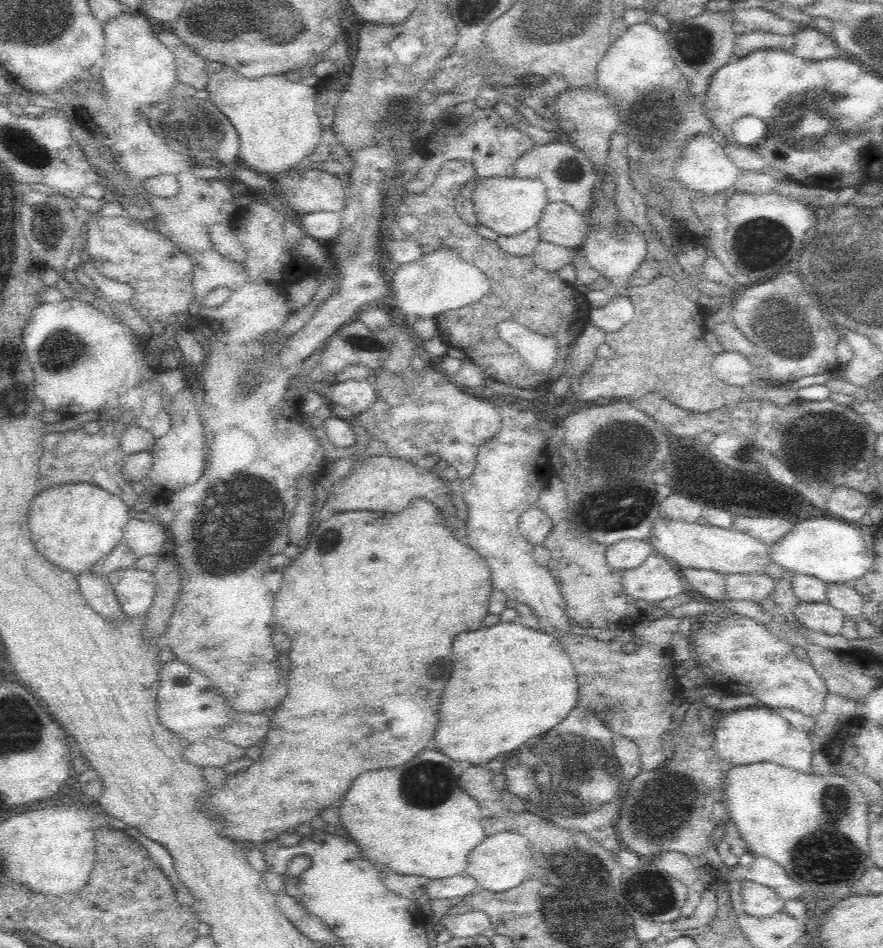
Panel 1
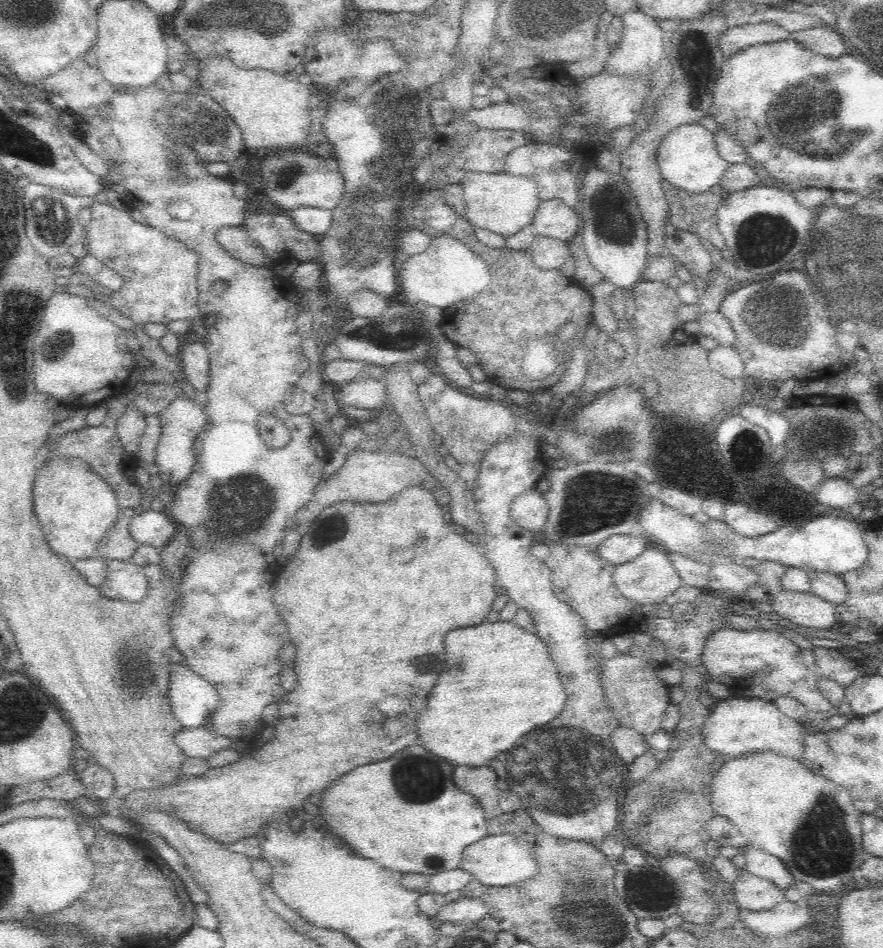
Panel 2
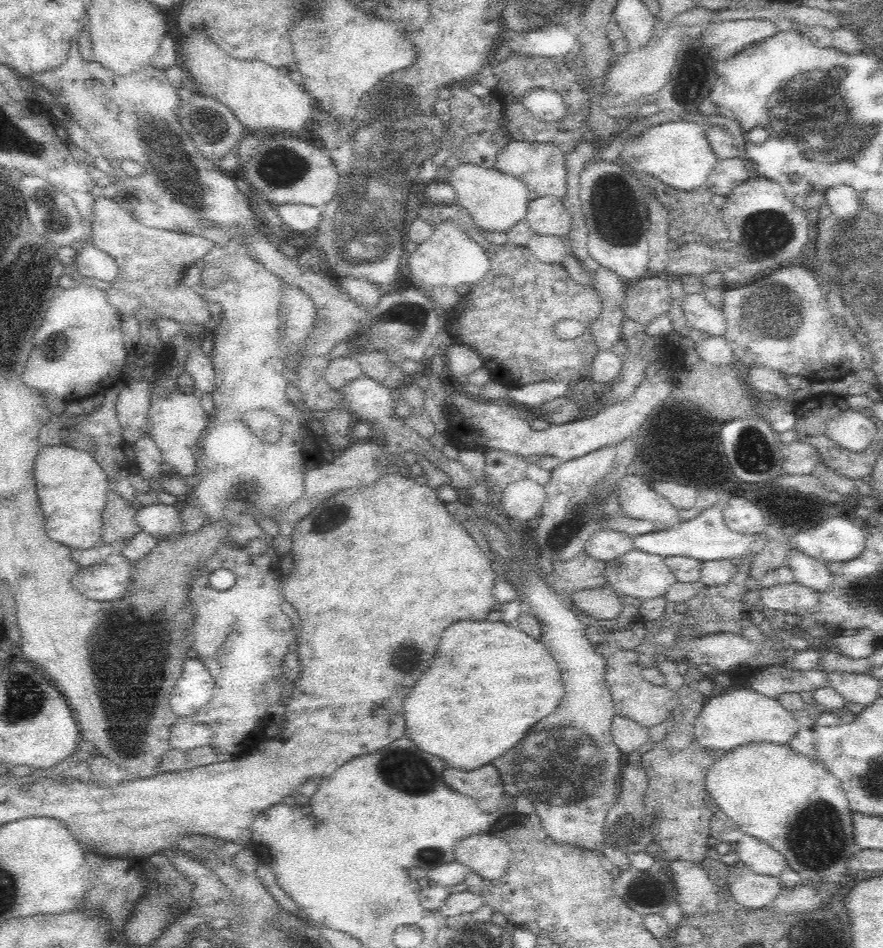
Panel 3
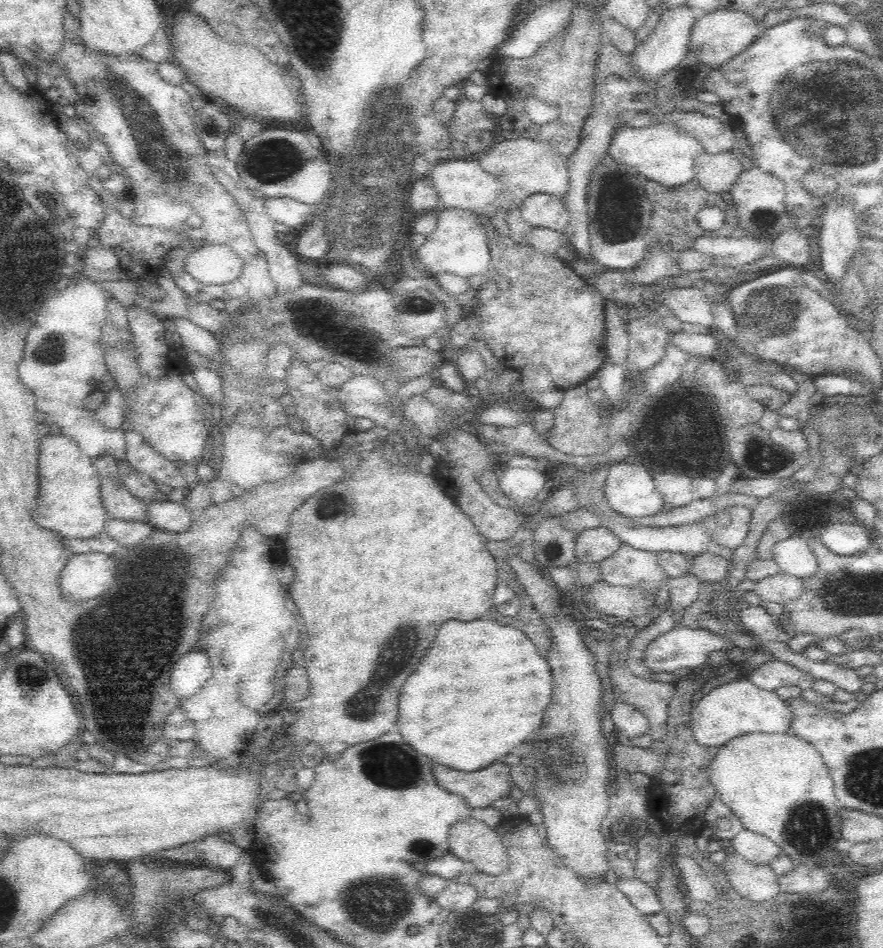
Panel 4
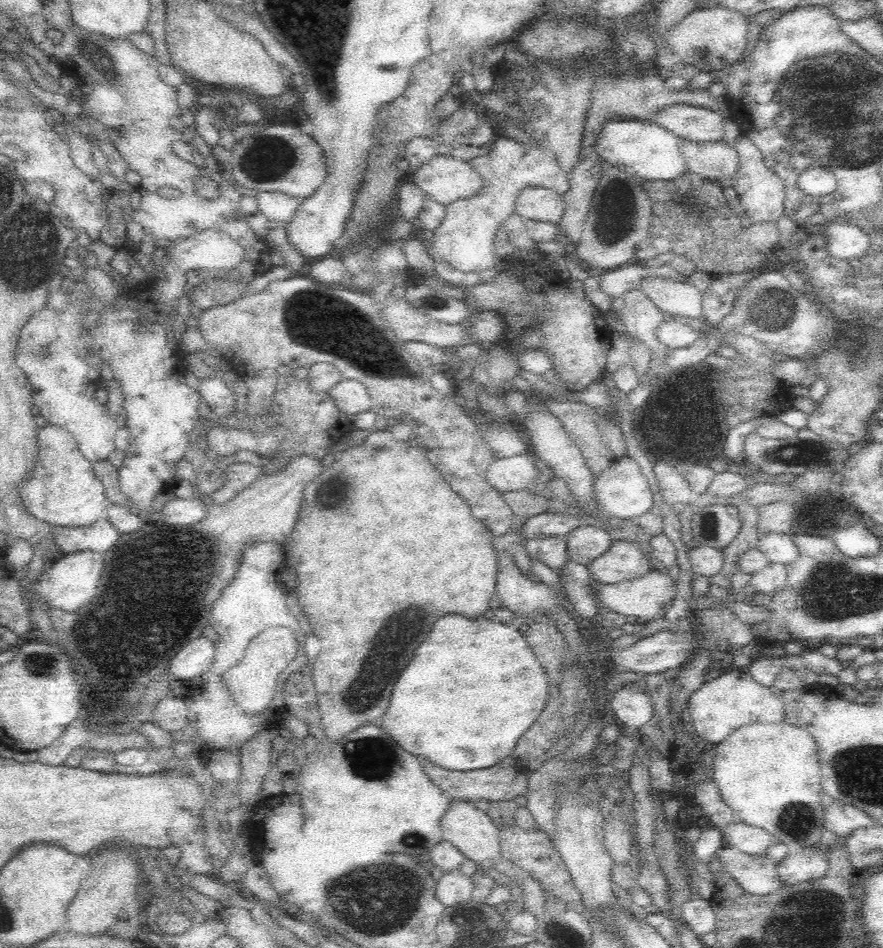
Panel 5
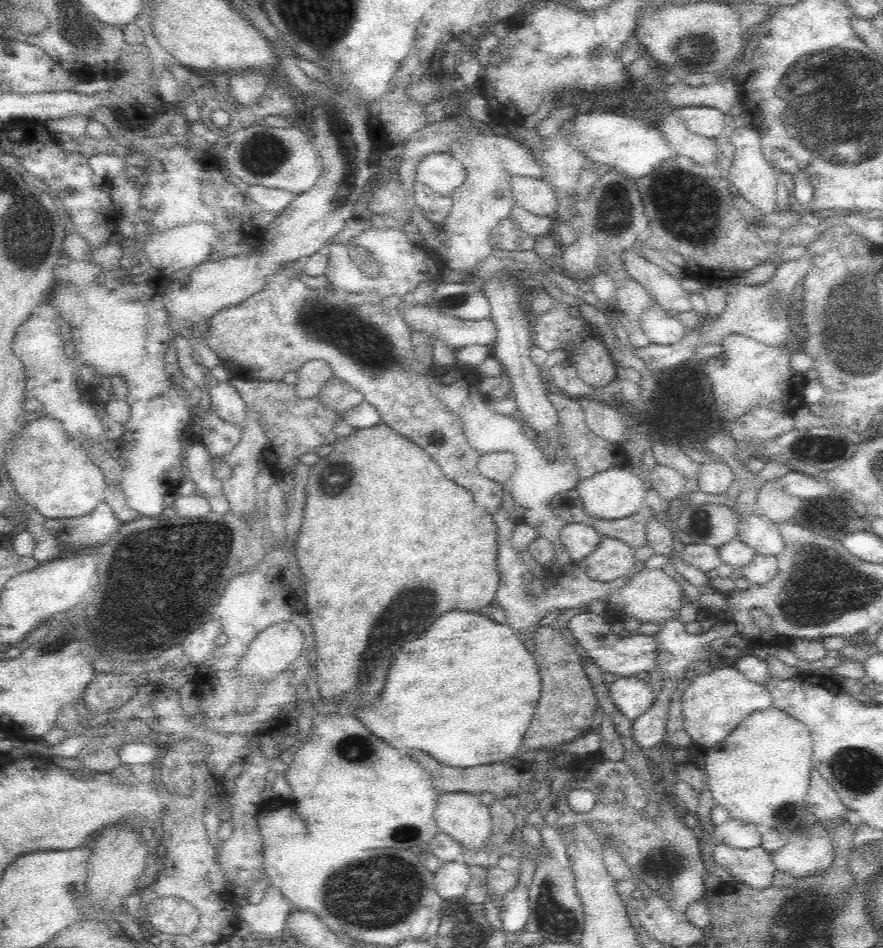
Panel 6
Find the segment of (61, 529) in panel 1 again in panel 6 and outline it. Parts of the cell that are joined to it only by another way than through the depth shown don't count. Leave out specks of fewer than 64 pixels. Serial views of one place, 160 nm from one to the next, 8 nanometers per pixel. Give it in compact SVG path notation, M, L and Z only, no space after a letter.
M38 418L36 422L30 422L22 428L22 432L16 436L14 446L10 448L4 464L10 475L16 493L22 501L38 511L40 515L48 519L65 519L66 517L79 517L92 512L104 501L105 478L100 468L87 456L87 453L78 450L82 448L62 428L62 422L55 418Z

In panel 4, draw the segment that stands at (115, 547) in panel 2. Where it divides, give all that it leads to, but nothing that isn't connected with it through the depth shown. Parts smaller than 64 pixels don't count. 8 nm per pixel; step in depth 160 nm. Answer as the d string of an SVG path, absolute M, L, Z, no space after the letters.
M101 477L101 496L108 518L142 521L147 518L149 501L138 500L120 479Z

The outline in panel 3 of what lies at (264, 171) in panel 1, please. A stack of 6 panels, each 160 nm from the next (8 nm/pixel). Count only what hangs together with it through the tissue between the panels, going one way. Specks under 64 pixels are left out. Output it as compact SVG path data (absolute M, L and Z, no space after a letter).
M206 33L185 36L178 43L180 65L190 72L195 92L227 106L244 125L245 134L291 134L312 114L312 96L286 72L258 60L232 60Z

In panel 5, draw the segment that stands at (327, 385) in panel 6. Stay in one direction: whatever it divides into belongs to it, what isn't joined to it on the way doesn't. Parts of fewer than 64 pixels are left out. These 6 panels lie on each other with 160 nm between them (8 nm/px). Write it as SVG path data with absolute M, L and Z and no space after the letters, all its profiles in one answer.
M342 379L328 391L345 419L371 409L372 401L365 384L354 379Z

